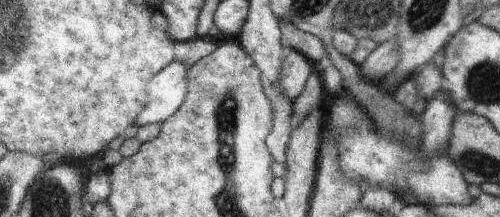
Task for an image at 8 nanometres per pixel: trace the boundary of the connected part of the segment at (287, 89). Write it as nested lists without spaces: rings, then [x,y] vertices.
[[[285,49],[285,55],[284,67],[280,71],[280,87],[282,93],[293,102],[304,90],[308,76],[316,67],[300,51]]]

